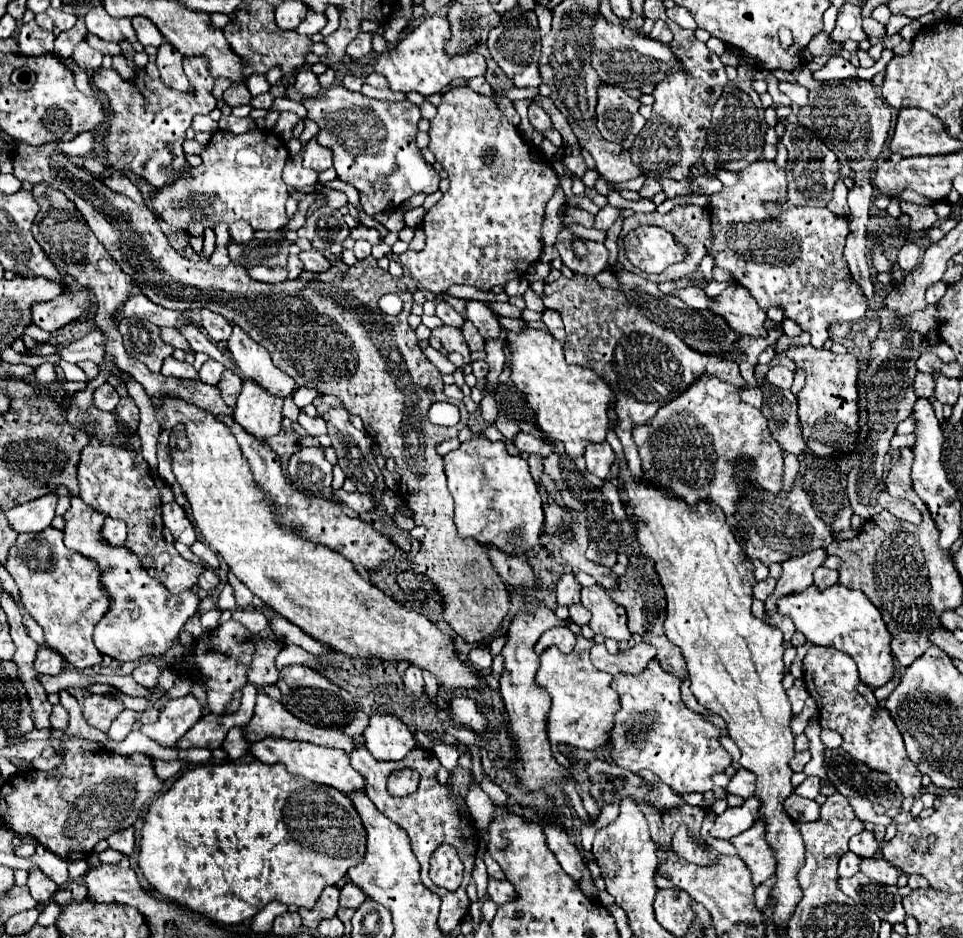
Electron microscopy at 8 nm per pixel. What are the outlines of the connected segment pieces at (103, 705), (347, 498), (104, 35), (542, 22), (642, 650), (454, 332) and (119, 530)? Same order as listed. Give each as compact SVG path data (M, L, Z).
M71 688L69 694L73 694L79 700L87 724L93 728L99 728L103 732L109 730L111 722L125 708L117 696L97 696L97 694L91 694L91 692L81 690L81 688Z
M335 490L333 496L335 496L341 504L345 504L347 508L355 510L357 514L369 512L369 510L373 510L373 508L377 506L377 500L373 500L373 496L369 496L369 494L361 494L361 492L353 492L353 494L349 494L349 492L345 492L345 490Z
M103 6L93 8L93 12L89 12L85 16L85 24L91 34L95 34L107 42L135 42L137 40L131 20L109 16Z
M535 6L535 14L537 14L537 20L539 20L539 30L541 30L541 34L545 36L545 34L549 34L549 30L551 30L551 12L549 10L545 10L545 8L541 8L541 6Z
M595 644L591 648L593 664L597 664L597 668L601 668L603 672L609 672L611 676L617 674L637 676L647 668L647 662L653 658L655 658L655 648L649 644L639 644L619 654L609 654L603 644Z
M441 326L441 328L435 328L431 334L441 340L443 348L445 348L447 352L459 352L459 354L463 356L465 364L471 364L471 352L469 352L469 348L467 348L467 344L465 344L459 328Z
M105 518L103 528L101 528L101 538L111 546L123 546L123 542L127 538L127 528L125 528L125 524L121 524L121 520Z

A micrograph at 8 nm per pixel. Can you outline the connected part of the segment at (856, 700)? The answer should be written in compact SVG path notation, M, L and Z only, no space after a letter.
M813 646L803 658L803 670L803 682L809 694L815 698L821 714L821 728L839 732L843 736L841 748L845 748L845 752L849 752L853 758L865 760L869 768L877 768L879 772L889 774L897 782L905 798L919 796L921 774L917 772L917 768L913 768L913 764L909 764L901 734L893 724L893 718L889 716L889 712L885 712L885 708L877 706L873 692L865 688L865 684L861 684L853 658L833 648Z

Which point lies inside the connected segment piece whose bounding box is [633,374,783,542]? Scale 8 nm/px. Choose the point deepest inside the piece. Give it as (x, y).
(691, 448)

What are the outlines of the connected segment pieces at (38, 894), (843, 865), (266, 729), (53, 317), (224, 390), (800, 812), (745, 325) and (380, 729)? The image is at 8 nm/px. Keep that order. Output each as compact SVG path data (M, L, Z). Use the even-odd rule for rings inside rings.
M31 868L29 870L29 878L27 878L27 886L31 890L31 896L41 902L41 904L47 904L51 900L51 896L59 890L59 886L49 880L39 868Z
M847 852L839 862L839 876L853 876L859 872L859 864L863 858L859 858L853 852Z
M257 694L257 706L255 706L255 714L251 718L251 722L243 728L243 734L245 734L245 740L251 740L251 742L257 742L257 740L263 740L265 736L285 736L289 740L303 740L303 742L311 742L311 744L317 744L317 746L327 746L327 748L339 748L343 750L345 754L351 754L357 746L353 742L351 736L347 736L345 732L341 730L333 730L333 728L321 728L321 726L311 726L303 720L297 720L291 712L287 712L287 708L279 702L273 702L269 700L267 696L261 696Z
M85 288L63 292L57 300L49 300L33 308L33 324L37 324L41 330L55 332L65 324L87 314L91 302L91 292Z
M231 370L223 372L223 376L219 380L219 390L221 390L221 398L225 400L227 406L231 406L231 408L235 406L241 386L243 386L243 380L235 372L231 372Z
M791 794L785 800L785 812L789 812L791 820L795 820L795 822L813 822L813 820L817 820L819 804L815 800Z
M733 282L711 300L709 310L721 316L737 334L767 336L767 330L763 326L767 312L755 302L755 298L745 288Z
M371 714L363 736L365 748L375 760L403 760L417 746L409 728L393 714Z

